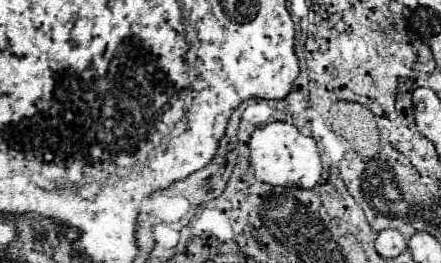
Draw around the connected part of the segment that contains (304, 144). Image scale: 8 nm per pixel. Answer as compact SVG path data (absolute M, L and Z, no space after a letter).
M271 122L259 126L249 140L249 150L251 150L249 156L251 168L259 182L271 186L313 188L321 178L321 156L317 142L311 136L301 134L299 128L289 122Z

